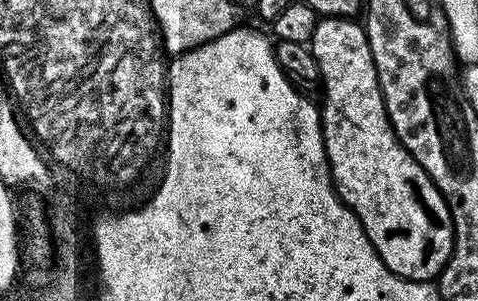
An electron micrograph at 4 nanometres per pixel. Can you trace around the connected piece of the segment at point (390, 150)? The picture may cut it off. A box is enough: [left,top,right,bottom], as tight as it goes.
[309,17,455,282]

